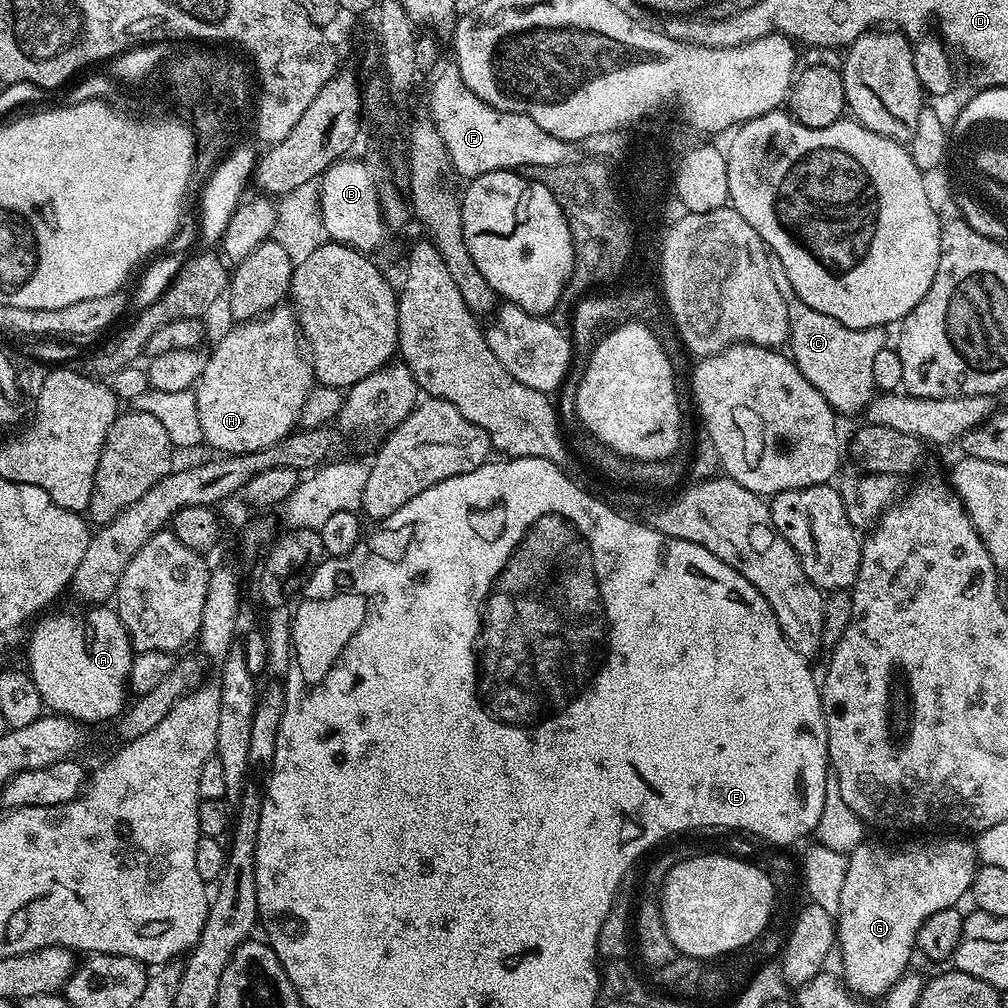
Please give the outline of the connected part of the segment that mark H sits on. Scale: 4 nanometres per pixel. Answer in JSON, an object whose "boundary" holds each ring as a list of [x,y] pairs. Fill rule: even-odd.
{"boundary":[[[281,306],[272,309],[266,316],[261,316],[258,320],[237,323],[236,328],[232,328],[216,344],[216,349],[211,349],[206,370],[202,370],[200,381],[196,383],[194,389],[196,401],[198,402],[198,420],[200,422],[200,432],[203,443],[209,444],[212,448],[217,448],[220,454],[239,454],[241,452],[253,452],[259,448],[269,448],[274,446],[282,438],[286,438],[300,423],[300,415],[308,401],[308,395],[314,387],[314,373],[312,371],[312,361],[306,355],[305,345],[302,343],[302,333],[300,328],[292,328],[292,323],[296,321],[296,313],[291,307]]]}

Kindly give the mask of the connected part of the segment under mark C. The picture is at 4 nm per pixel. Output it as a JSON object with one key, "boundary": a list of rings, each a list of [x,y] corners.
{"boundary":[[[792,298],[788,303],[790,359],[797,370],[822,394],[832,411],[863,413],[874,399],[874,357],[886,347],[885,329],[842,326],[826,314],[818,314],[806,302]]]}

